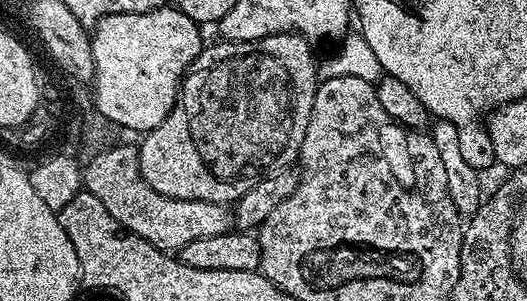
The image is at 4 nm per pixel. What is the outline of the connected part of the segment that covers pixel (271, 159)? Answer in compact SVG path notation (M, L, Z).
M276 33L254 41L221 39L218 42L218 45L206 44L189 66L189 71L182 80L178 99L171 107L167 119L163 119L159 127L149 130L140 138L137 154L141 174L147 184L155 187L155 191L159 191L159 195L167 195L171 199L199 199L220 205L235 203L248 189L255 187L255 183L270 176L282 163L293 163L298 160L303 135L307 135L307 119L311 119L311 107L315 103L315 91L319 84L319 65L318 62L313 62L314 46L299 33Z

